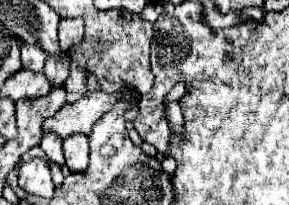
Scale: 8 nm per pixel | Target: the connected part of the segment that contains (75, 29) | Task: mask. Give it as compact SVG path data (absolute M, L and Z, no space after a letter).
M60 19L60 47L68 51L72 45L80 43L84 37L82 19Z

